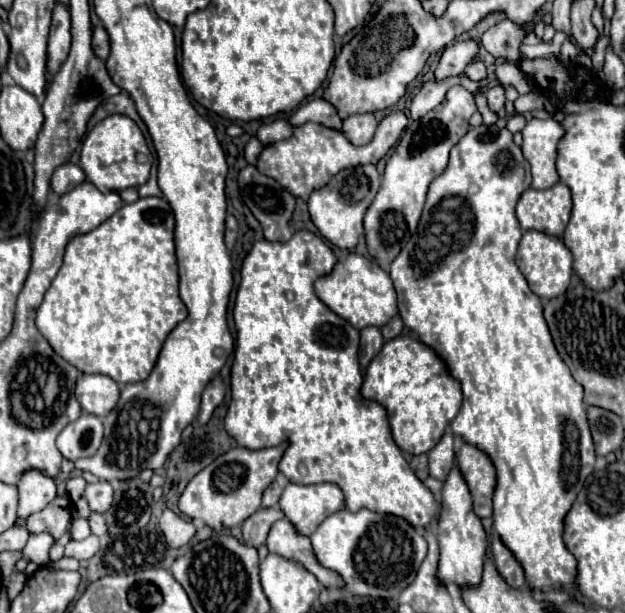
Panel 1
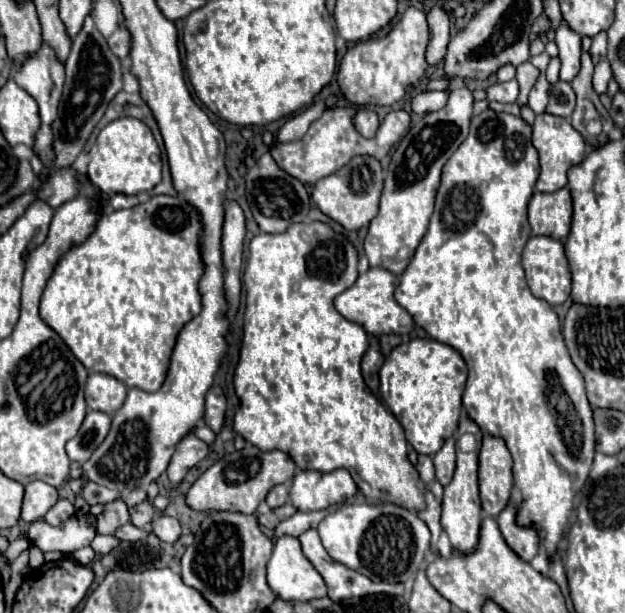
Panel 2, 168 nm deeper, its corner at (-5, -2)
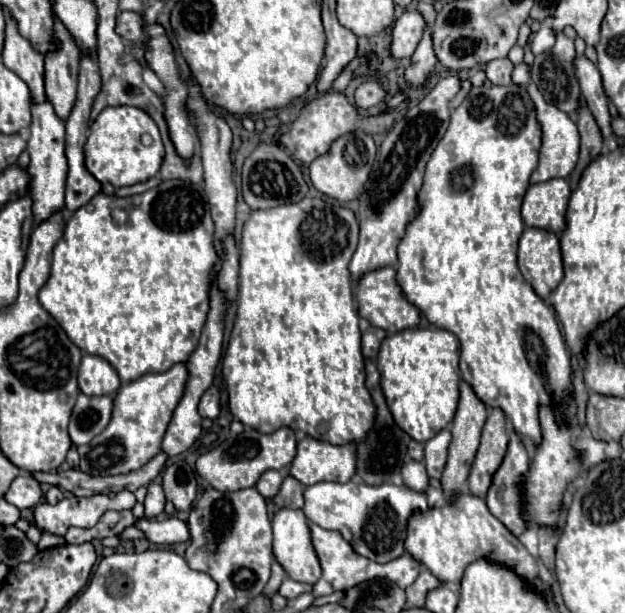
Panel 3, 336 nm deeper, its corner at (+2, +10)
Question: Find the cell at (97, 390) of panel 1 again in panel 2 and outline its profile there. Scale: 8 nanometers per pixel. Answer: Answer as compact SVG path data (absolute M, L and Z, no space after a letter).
M99 372L89 374L85 386L85 400L91 410L99 410L113 416L121 408L125 396L127 396L127 388L117 378Z

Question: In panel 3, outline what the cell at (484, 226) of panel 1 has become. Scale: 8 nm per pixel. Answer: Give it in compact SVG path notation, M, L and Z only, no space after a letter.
M492 86L492 88L472 88L468 98L452 112L452 120L448 126L446 136L442 138L442 142L436 146L436 150L432 152L428 164L426 164L426 176L424 176L424 186L420 190L420 200L422 202L422 212L420 216L408 224L406 228L406 236L398 246L398 274L396 274L396 282L402 288L402 294L406 296L406 300L410 304L414 304L426 318L430 324L434 324L436 328L448 330L452 332L458 340L460 340L460 372L462 372L462 380L466 384L472 386L474 394L480 398L480 402L486 408L500 408L506 418L510 420L510 424L514 426L514 430L522 436L524 442L532 442L532 448L536 448L542 440L540 434L540 420L538 420L538 412L540 406L550 406L554 410L556 416L556 424L566 424L572 426L574 424L574 406L570 404L570 400L574 398L574 386L572 386L572 366L570 366L570 356L564 348L564 340L562 334L558 330L558 322L554 316L554 310L530 288L530 284L524 280L524 276L520 274L518 266L516 266L516 250L518 250L518 238L524 230L524 222L520 216L520 206L522 206L522 198L524 192L528 188L528 180L530 174L534 172L536 164L538 164L538 150L540 150L540 126L536 122L536 112L532 106L532 100L526 92L526 88L520 86Z

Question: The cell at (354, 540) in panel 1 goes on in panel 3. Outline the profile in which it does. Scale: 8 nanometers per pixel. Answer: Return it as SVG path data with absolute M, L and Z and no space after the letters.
M350 480L346 484L318 482L304 490L304 502L306 504L302 510L310 522L324 530L340 532L360 556L386 564L406 552L406 520L410 520L410 512L424 510L422 506L426 506L426 494L418 494L406 486L394 484L374 488L370 484L362 484L360 480Z

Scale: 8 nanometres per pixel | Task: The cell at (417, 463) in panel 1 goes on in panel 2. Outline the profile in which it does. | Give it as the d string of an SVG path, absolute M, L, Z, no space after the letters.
M419 456L419 464L417 464L417 472L423 484L431 484L435 480L435 470L433 470L433 460L431 456Z

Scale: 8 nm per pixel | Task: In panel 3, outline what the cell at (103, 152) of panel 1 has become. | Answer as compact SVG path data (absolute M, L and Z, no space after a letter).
M134 106L104 108L90 126L90 134L84 146L86 168L98 182L110 182L112 186L130 186L146 182L156 176L164 160L164 146L154 120Z

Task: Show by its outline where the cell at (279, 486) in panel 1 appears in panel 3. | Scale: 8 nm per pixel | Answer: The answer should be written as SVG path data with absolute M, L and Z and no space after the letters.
M266 470L266 472L260 476L260 480L258 480L258 484L256 484L256 490L258 490L266 500L270 500L272 496L278 494L280 484L282 484L282 474L280 474L278 470Z

